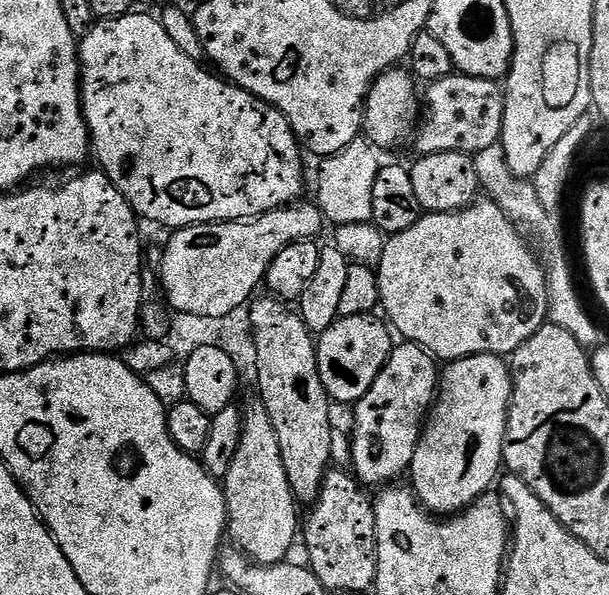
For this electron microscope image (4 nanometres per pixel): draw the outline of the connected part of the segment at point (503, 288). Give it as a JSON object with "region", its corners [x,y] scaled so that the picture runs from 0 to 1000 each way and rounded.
{"region":[[[783,334],[744,358],[696,358],[673,388],[642,393],[632,403],[617,467],[635,545],[665,575],[693,582],[729,610],[793,593],[813,600],[847,593],[900,539],[900,466],[888,434],[806,334]]]}

